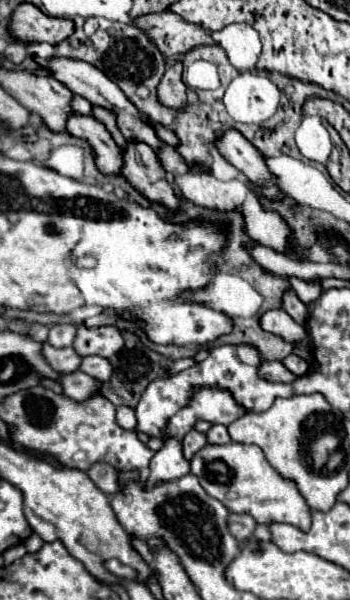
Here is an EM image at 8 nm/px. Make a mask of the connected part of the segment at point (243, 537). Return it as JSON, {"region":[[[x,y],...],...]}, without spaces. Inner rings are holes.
{"region":[[[237,513],[229,515],[229,531],[239,543],[251,539],[255,527],[257,527],[257,523],[251,515],[237,515]]]}

